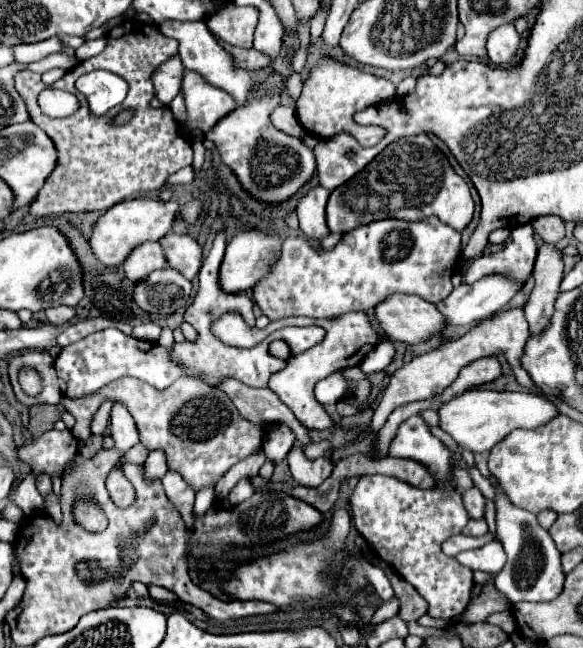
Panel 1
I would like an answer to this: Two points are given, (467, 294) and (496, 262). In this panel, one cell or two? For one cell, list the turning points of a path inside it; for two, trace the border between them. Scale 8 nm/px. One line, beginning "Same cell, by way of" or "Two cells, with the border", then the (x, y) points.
Two cells, with the border (464, 281), (467, 284), (474, 284), (489, 274), (501, 274), (522, 284)

